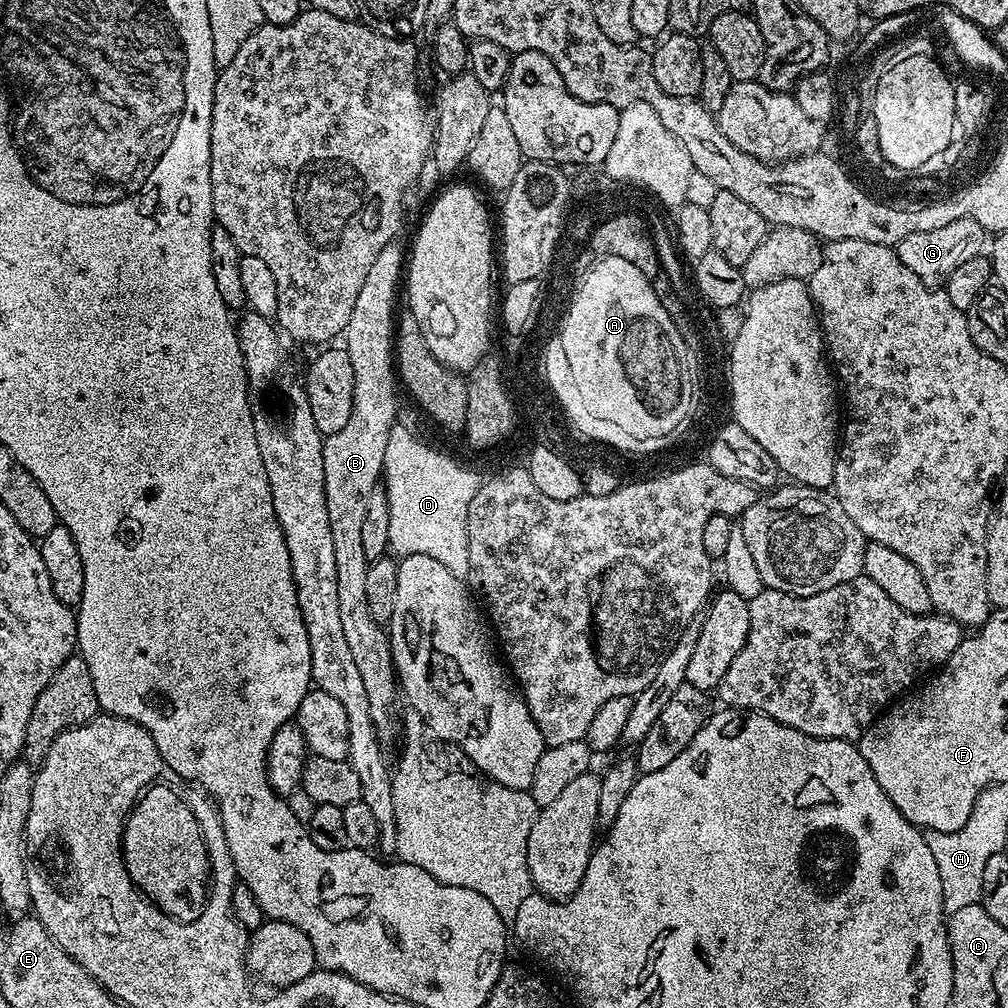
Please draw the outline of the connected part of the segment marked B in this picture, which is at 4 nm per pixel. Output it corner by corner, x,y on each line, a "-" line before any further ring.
399,243
387,244
370,266
370,274
366,274
366,282
362,282
362,291
354,302
354,310
350,314
348,328
342,333
343,343
350,354
350,363
354,365
354,410
350,410
350,418
346,426
338,430
338,434
324,437
322,450
322,468
324,485
326,486
326,512
330,514
330,532
334,538
334,570
338,570
338,611
342,617
342,630
346,633
346,642
350,645
350,654
362,677
366,689
366,698
370,701
370,718
374,718
374,730
380,743
391,746
400,736
400,720
396,717
396,696
398,700
398,677
396,663
392,657
392,641
385,625
379,624
370,614
370,602
366,600
366,570
370,567
365,547
362,546
361,531
364,525
366,510
370,507
370,498
381,487
386,458
386,442
390,442
390,434
398,424
398,403
396,404
396,388
398,392
398,373
394,359
396,343
396,326
398,323
398,297
402,289
402,277
406,272
406,252
399,248

